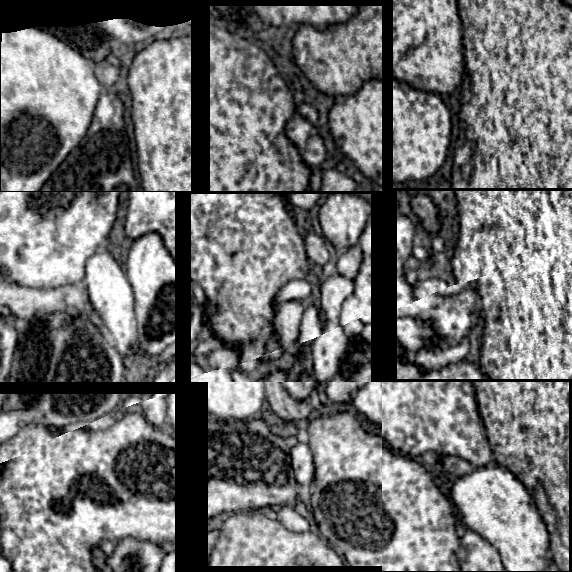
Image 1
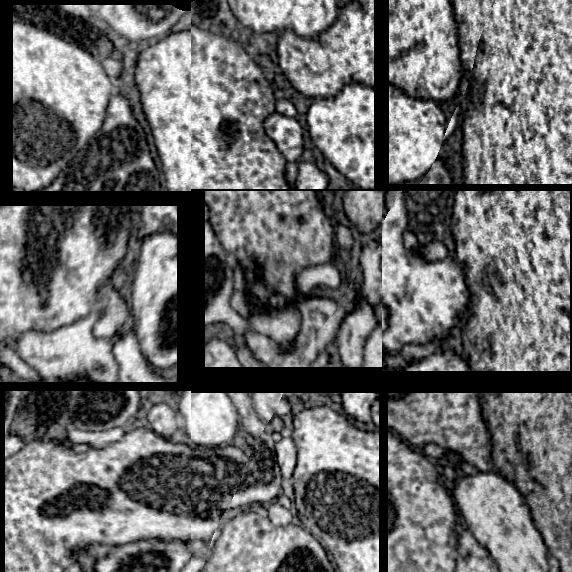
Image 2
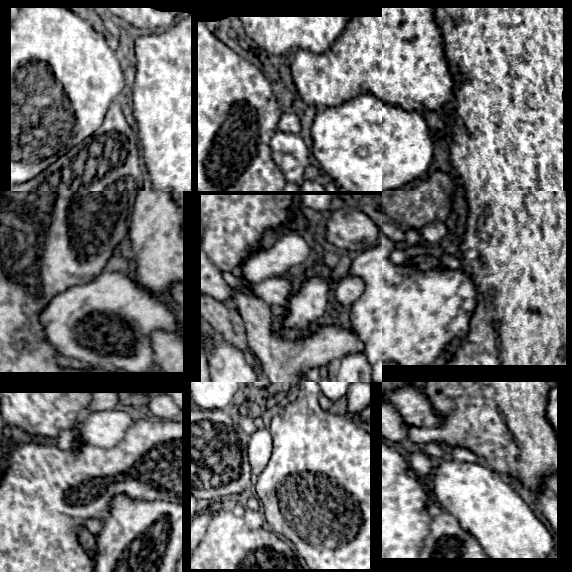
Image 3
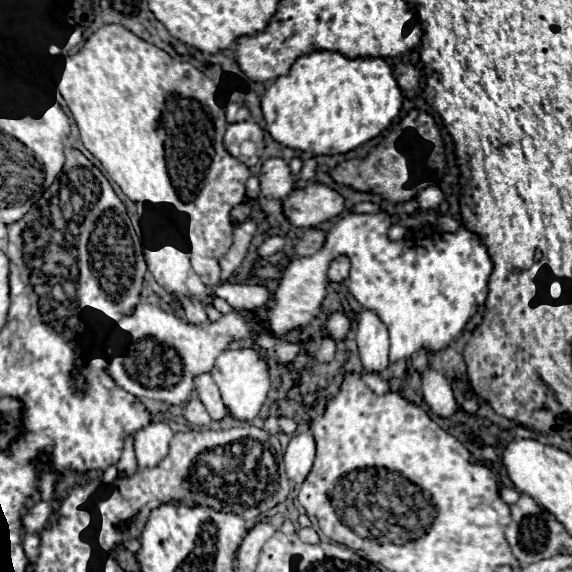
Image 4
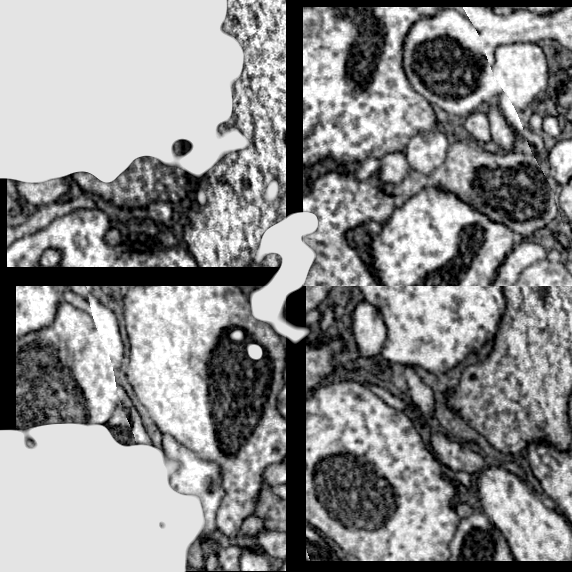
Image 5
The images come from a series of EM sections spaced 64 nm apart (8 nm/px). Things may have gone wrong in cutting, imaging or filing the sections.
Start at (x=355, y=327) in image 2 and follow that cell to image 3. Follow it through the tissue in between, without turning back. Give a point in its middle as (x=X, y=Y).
(x=318, y=464)

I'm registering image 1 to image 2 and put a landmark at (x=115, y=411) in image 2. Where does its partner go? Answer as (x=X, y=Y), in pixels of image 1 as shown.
(x=95, y=398)

